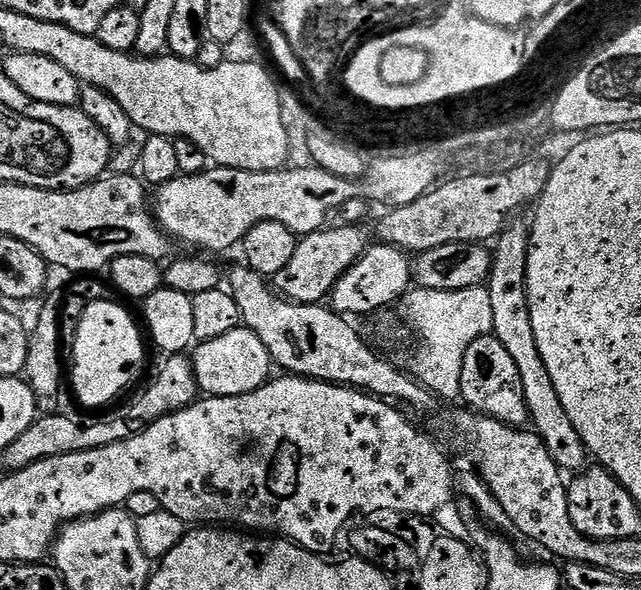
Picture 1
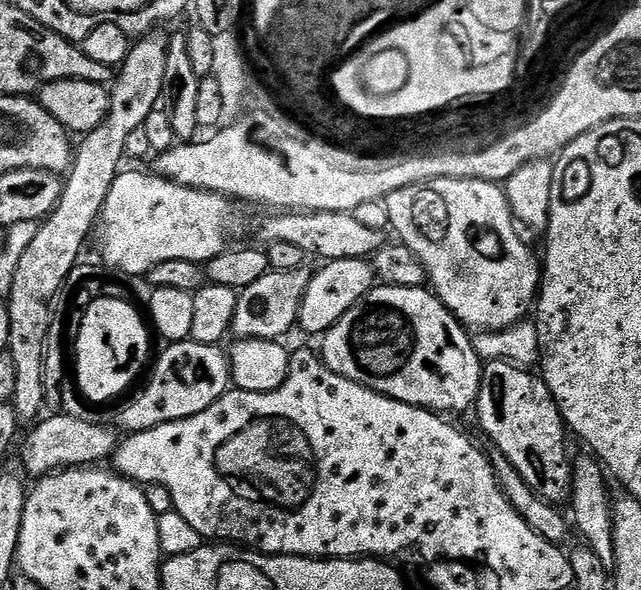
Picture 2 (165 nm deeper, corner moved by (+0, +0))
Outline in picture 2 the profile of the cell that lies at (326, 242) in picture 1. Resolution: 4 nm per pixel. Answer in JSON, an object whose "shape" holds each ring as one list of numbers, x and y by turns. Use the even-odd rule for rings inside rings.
{"shape":[[301,266,289,272,269,270,250,286,239,289,231,335,242,340,280,340,297,323,300,303,312,272]]}

